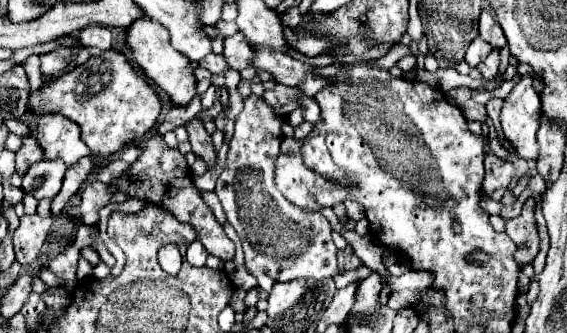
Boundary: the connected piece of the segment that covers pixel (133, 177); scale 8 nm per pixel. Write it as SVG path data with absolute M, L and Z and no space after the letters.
M154 133L150 137L144 137L140 143L140 157L124 171L122 177L114 179L108 189L126 193L130 199L136 197L140 201L148 201L152 205L158 205L160 209L174 215L180 223L190 223L196 231L196 239L208 249L210 255L220 257L222 261L232 261L234 257L234 243L226 237L222 225L216 221L212 209L204 203L200 191L192 183L190 167L184 159L184 155L178 149L170 149L160 133Z

